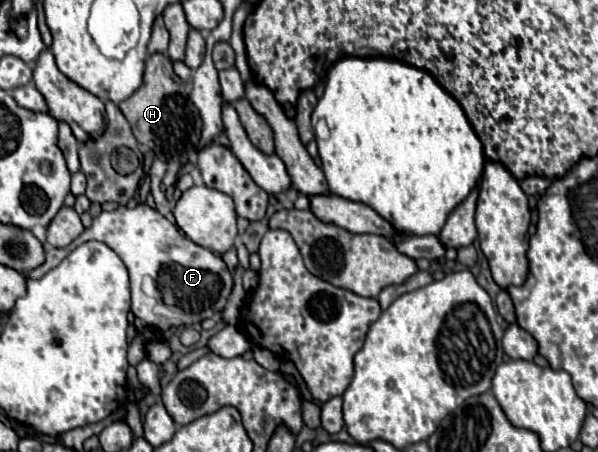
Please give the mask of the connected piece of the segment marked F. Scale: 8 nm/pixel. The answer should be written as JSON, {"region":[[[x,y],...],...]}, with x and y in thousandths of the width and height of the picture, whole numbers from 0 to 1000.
{"region":[[[231,451],[227,460],[197,456],[191,469],[171,469],[117,544],[77,549],[74,584],[55,595],[47,613],[57,619],[69,615],[94,593],[124,549],[147,531],[167,531],[181,540],[211,584],[221,637],[221,695],[234,704],[244,726],[258,726],[256,681],[266,668],[304,681],[308,695],[298,695],[298,704],[308,721],[321,721],[324,712],[358,704],[365,690],[371,690],[378,659],[385,655],[388,611],[375,575],[314,531],[294,500],[288,500],[268,469],[258,469],[247,451]]]}

